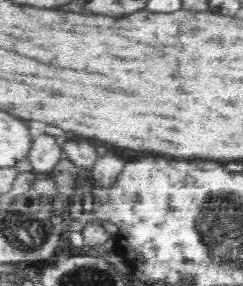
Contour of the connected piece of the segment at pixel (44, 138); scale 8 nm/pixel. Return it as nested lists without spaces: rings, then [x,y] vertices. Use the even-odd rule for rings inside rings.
[[[42,133],[33,140],[28,160],[33,166],[33,172],[38,175],[48,175],[64,156],[61,140]]]

